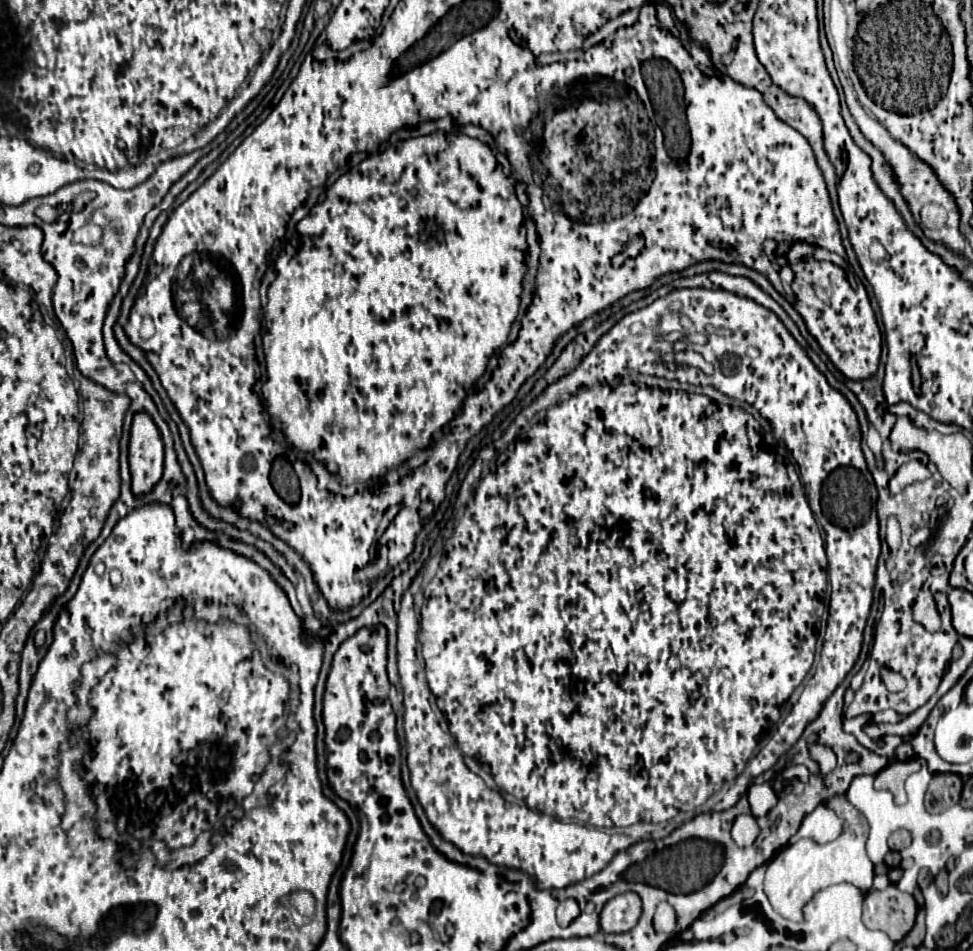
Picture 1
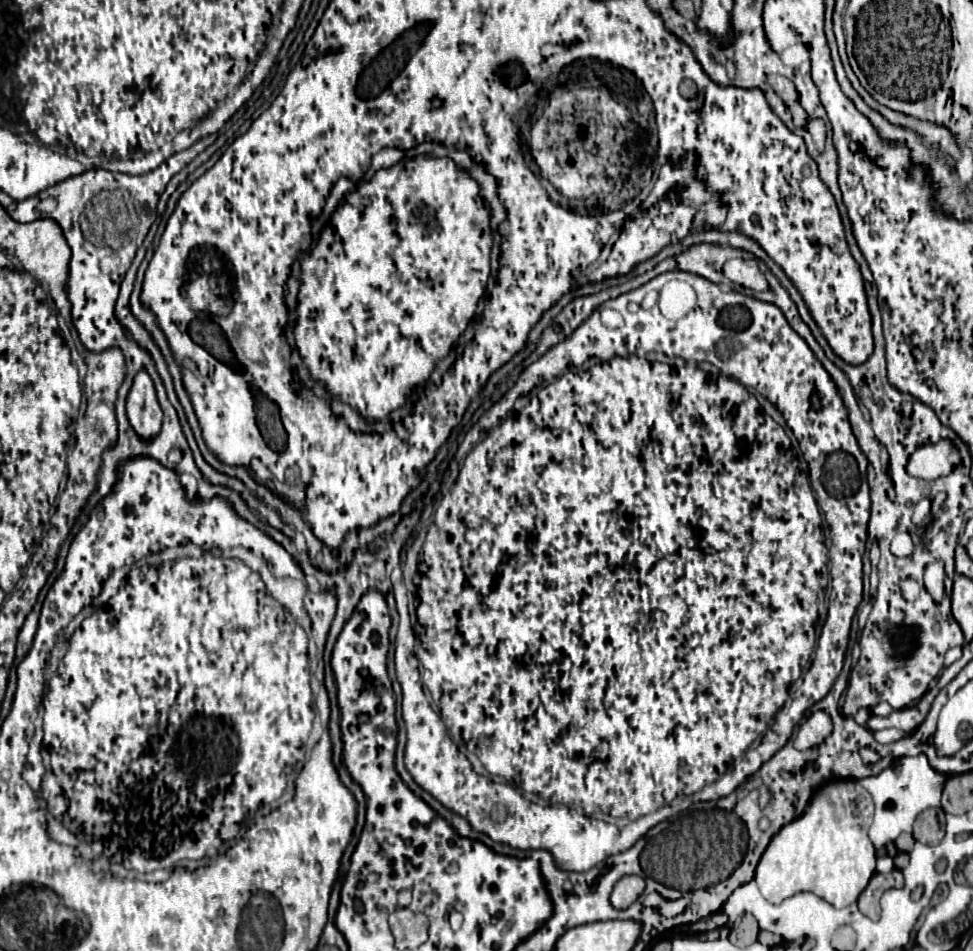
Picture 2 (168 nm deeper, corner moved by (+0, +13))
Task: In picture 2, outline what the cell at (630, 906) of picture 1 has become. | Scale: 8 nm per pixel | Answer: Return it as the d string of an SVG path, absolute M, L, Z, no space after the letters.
M624 876L616 882L610 902L614 908L628 908L632 902L638 900L638 896L644 892L646 882L640 876Z

